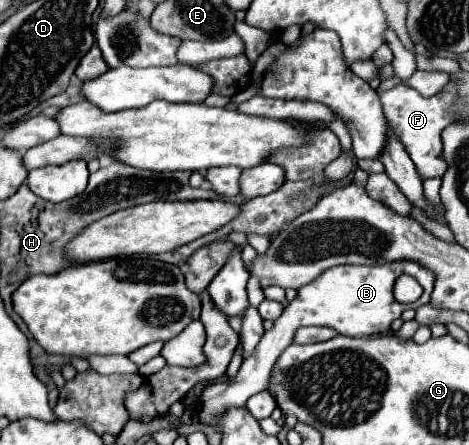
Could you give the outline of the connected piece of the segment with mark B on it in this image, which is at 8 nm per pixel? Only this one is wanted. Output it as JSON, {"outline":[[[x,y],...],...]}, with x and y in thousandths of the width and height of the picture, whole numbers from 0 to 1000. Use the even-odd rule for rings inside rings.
{"outline":[[[846,584],[825,593],[800,593],[800,598],[770,598],[770,593],[731,593],[697,602],[684,620],[676,620],[667,634],[642,643],[633,652],[629,674],[616,679],[616,688],[603,697],[603,706],[582,724],[582,737],[569,742],[552,773],[544,778],[544,791],[522,800],[510,836],[484,858],[484,863],[450,863],[433,876],[429,908],[424,908],[424,944],[429,953],[446,953],[463,962],[463,935],[480,926],[484,917],[518,917],[522,903],[569,872],[574,840],[595,804],[595,791],[620,773],[620,760],[633,737],[642,733],[697,733],[719,742],[719,751],[731,755],[800,755],[821,751],[834,742],[834,724],[855,715],[859,697],[868,692],[893,692],[915,679],[919,656],[928,643],[928,611],[910,607],[910,598],[881,589],[881,584]],[[855,616],[881,620],[902,643],[902,665],[881,683],[855,683],[838,670],[838,643],[842,629]]]}

